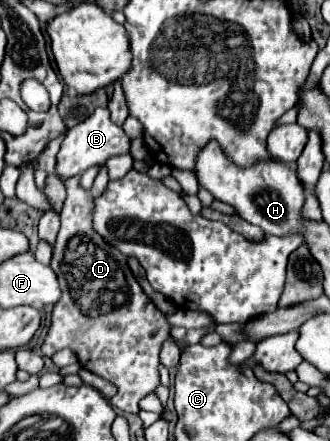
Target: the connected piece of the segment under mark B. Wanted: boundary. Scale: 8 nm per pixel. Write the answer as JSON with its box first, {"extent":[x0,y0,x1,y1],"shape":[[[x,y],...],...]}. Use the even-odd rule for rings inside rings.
{"extent":[55,107,131,181],"shape":[[[99,107],[89,119],[85,119],[83,123],[79,123],[67,131],[67,135],[61,143],[61,151],[57,153],[55,173],[61,181],[71,179],[75,175],[83,175],[87,169],[103,165],[109,157],[131,153],[129,143],[131,143],[131,139],[125,135],[125,131],[121,127],[115,127],[115,123],[111,123],[109,109]]]}

